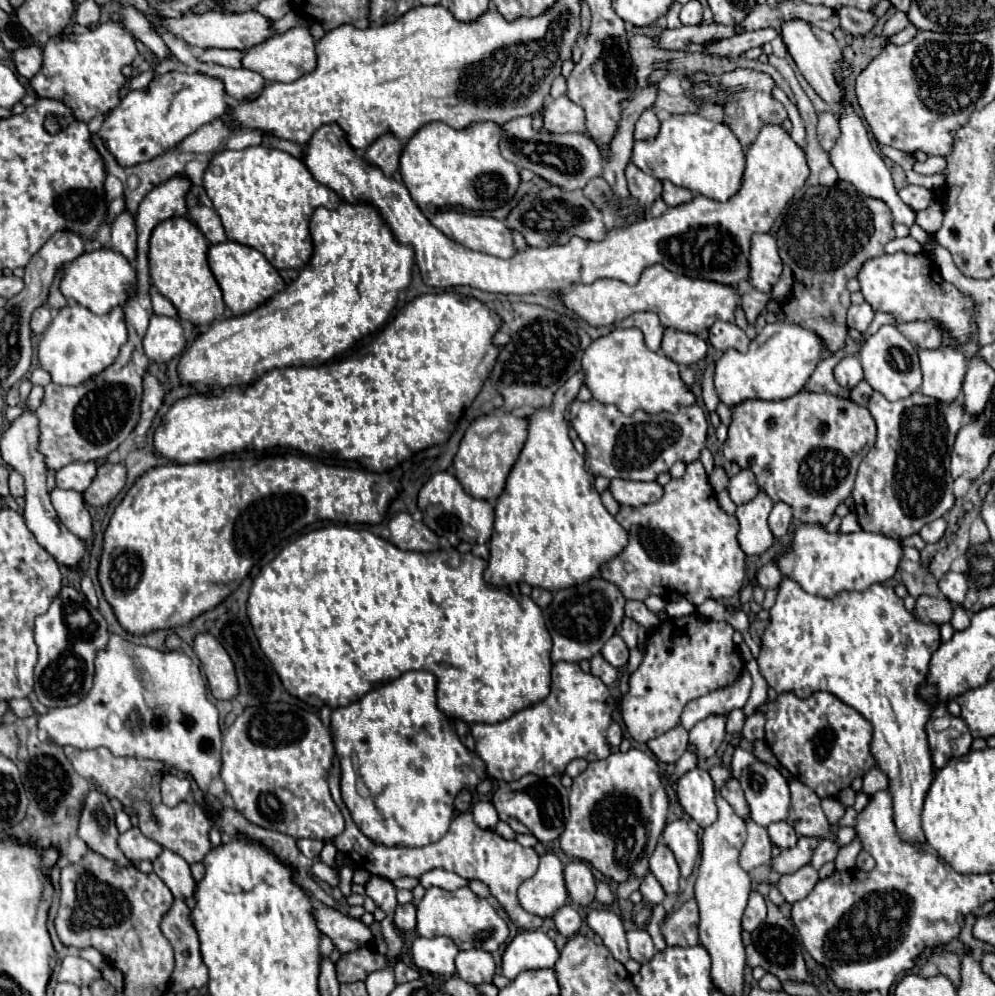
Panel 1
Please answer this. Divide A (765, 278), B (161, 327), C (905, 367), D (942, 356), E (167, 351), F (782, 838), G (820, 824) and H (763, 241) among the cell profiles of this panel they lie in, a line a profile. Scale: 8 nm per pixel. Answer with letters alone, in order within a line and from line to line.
A H
B E
C
D
F
G

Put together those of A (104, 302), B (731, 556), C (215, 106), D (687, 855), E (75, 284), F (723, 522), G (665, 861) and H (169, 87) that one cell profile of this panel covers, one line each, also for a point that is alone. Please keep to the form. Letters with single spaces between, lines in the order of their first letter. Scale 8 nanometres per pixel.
A E
B F
C H
D
G

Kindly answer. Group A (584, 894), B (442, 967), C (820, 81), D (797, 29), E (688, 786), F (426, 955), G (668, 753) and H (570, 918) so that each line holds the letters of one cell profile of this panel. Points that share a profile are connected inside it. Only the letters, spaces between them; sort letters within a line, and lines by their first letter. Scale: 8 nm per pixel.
A
B F
C D
E
G
H

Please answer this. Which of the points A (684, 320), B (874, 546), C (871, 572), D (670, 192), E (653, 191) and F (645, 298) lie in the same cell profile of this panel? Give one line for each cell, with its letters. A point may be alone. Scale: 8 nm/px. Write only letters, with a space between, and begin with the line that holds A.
A F
B C
D
E

